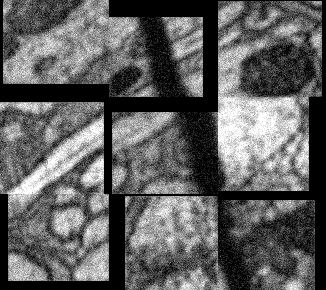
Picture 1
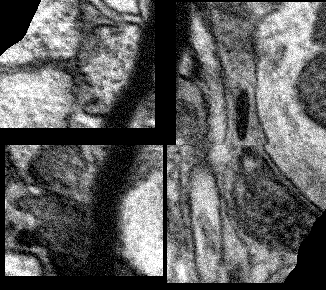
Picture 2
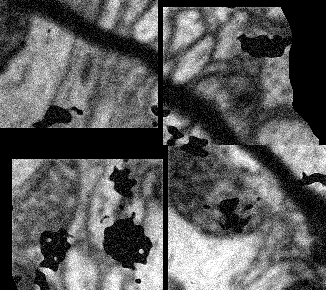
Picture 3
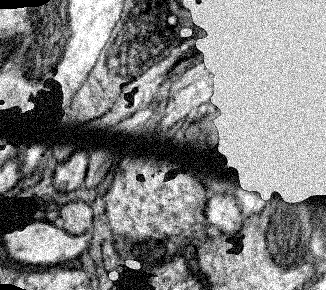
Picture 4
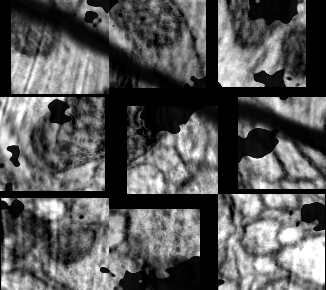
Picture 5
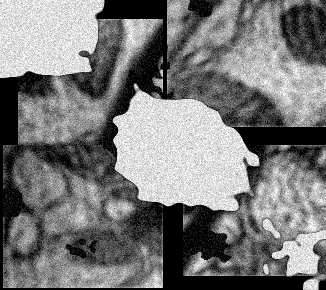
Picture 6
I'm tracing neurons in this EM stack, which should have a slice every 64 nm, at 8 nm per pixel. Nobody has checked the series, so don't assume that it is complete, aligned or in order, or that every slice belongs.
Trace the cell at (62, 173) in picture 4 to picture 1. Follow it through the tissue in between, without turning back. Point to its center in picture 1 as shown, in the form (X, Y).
(66, 224)

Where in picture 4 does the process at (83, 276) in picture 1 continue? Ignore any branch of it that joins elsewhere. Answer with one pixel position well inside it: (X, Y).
(78, 218)

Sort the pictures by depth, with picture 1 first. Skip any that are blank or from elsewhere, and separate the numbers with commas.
1, 2, 3, 5, 6, 4

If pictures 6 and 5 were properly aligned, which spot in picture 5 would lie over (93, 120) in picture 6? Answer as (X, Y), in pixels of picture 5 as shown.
(236, 79)

